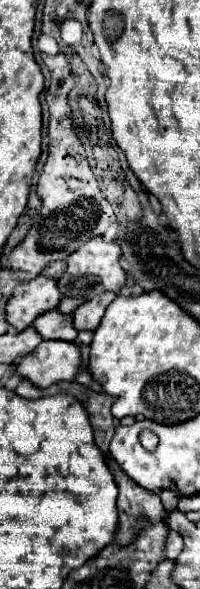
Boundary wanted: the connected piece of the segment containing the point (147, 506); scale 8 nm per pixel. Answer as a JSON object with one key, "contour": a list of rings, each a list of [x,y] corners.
{"contour":[[[111,460],[111,472],[115,476],[115,482],[119,486],[119,498],[117,498],[117,508],[119,508],[119,532],[117,532],[117,542],[121,546],[129,546],[137,534],[137,518],[145,518],[145,522],[159,522],[165,516],[165,508],[159,500],[159,496],[145,492],[141,486],[135,482],[129,482],[127,474],[119,470],[119,464]]]}

